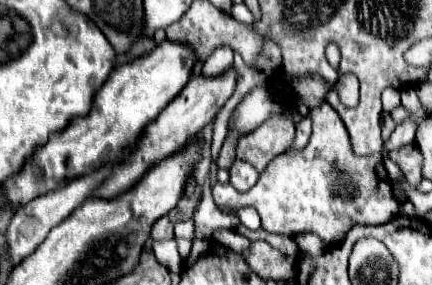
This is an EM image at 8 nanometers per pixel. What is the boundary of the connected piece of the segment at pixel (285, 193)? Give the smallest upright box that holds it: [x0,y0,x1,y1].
[212,107,400,243]

